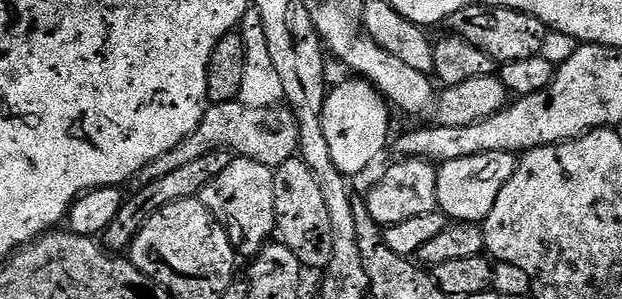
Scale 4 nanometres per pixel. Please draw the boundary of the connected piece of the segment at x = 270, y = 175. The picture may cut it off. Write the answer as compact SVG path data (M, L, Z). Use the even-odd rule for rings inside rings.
M233 157L227 168L218 172L199 194L200 203L223 226L233 250L241 259L251 260L273 241L276 234L274 212L274 170L258 160Z

